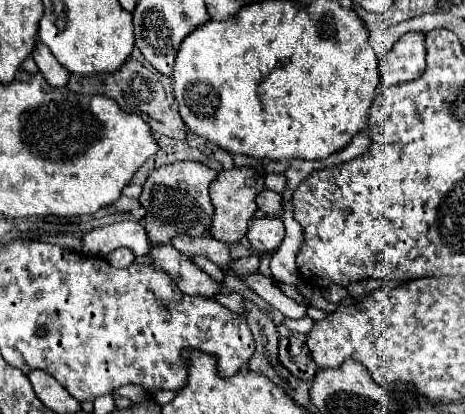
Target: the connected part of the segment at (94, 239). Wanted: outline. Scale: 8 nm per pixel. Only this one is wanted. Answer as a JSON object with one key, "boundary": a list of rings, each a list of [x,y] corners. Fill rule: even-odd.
{"boundary":[[[122,221],[108,227],[98,227],[82,237],[82,253],[106,257],[118,247],[128,247],[134,255],[146,255],[152,245],[146,241],[146,231],[138,221]]]}

